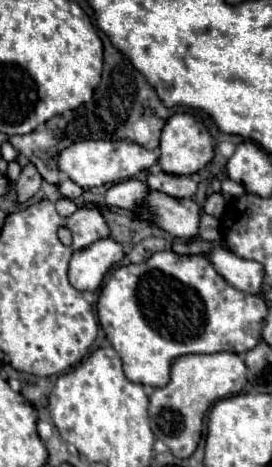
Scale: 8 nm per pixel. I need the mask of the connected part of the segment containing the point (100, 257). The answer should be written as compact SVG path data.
M104 238L86 248L80 248L72 254L68 266L68 280L70 284L84 292L84 290L98 290L104 274L124 258L124 250L118 242Z

